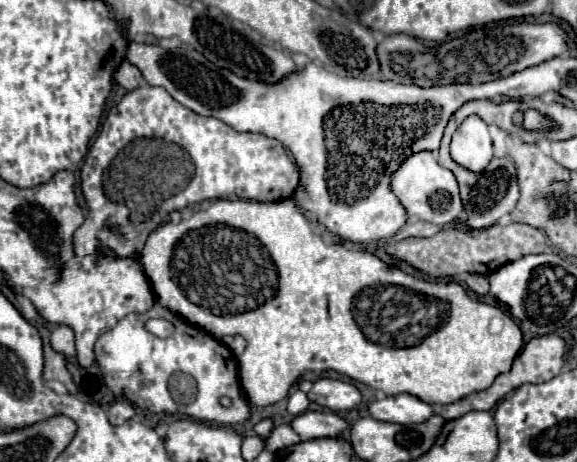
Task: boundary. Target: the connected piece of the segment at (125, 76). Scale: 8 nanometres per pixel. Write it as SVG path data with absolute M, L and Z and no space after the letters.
M128 60L122 62L122 66L118 68L118 72L116 72L114 78L116 78L116 82L118 82L120 86L124 86L126 90L136 90L138 86L144 84L144 78L142 78L142 74L138 72L138 68L132 66Z

